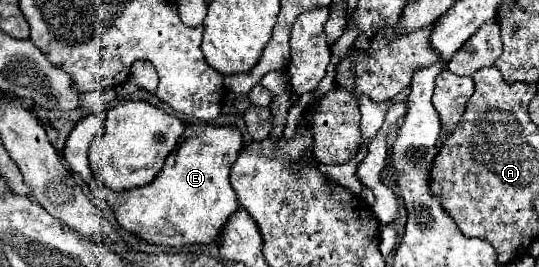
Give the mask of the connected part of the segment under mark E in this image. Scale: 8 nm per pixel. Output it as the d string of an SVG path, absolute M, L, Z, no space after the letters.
M105 112L81 118L65 142L63 156L71 164L73 172L77 172L91 186L93 194L109 202L115 210L117 222L127 232L133 232L153 244L185 246L213 242L227 218L239 208L237 194L229 182L229 170L243 148L241 132L235 126L189 124L175 150L165 160L163 170L151 184L125 192L113 192L107 186L101 186L89 166L89 152L103 130L103 120Z

